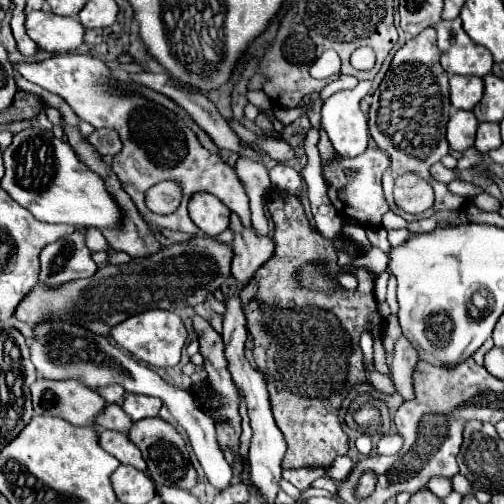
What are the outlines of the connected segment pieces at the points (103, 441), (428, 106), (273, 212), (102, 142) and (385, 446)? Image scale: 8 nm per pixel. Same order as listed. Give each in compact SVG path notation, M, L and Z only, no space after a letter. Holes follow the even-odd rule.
M102 430L100 432L100 446L116 456L122 464L130 464L138 470L142 470L145 474L148 474L146 462L138 450L138 446L128 438L128 434L124 432L116 432L116 430Z
M434 28L424 30L424 34L418 34L416 38L408 40L392 58L390 70L382 78L378 90L374 92L374 110L370 110L368 126L374 142L382 152L390 156L390 168L382 176L382 186L386 200L390 204L390 210L400 214L406 220L418 220L418 216L402 212L392 198L394 180L402 174L414 172L428 180L434 188L436 202L432 206L432 212L438 210L462 210L466 208L466 198L456 196L448 190L448 186L432 180L428 168L438 162L444 154L448 154L448 142L446 142L446 122L450 118L450 98L448 98L448 74L440 68L440 50L436 46L436 32Z
M268 190L266 194L266 208L274 220L274 256L264 262L256 274L252 276L252 282L258 284L254 300L246 304L246 328L248 334L256 340L254 344L264 348L264 374L268 380L268 392L270 392L270 406L276 420L276 426L286 438L288 450L284 456L284 468L300 468L300 466L332 466L332 462L338 456L348 454L348 436L342 430L342 424L338 422L338 412L342 408L344 398L348 396L350 386L366 382L366 368L362 362L362 350L360 350L360 336L362 332L370 332L376 322L380 328L380 336L384 338L384 318L378 316L378 302L374 296L374 282L376 274L372 274L366 266L338 266L338 248L346 252L352 258L362 256L362 250L352 240L338 236L336 240L324 238L318 230L314 230L304 214L304 206L298 196L280 192L280 190ZM316 264L324 270L324 276L328 280L336 280L340 274L354 274L358 280L356 290L348 290L336 282L336 286L328 292L304 288L300 284L300 268Z
M108 128L96 129L87 140L100 154L112 154L114 156L122 148L118 134L114 130L108 130Z
M386 434L378 442L378 454L396 454L396 450L402 448L402 436L400 434Z

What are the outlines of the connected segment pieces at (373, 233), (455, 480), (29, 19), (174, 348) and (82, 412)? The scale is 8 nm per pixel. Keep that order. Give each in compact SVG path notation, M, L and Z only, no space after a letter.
M367 227L366 235L367 232L369 232L369 241L371 244L378 246L378 248L388 254L392 247L388 242L387 232L385 229L382 227Z
M457 473L456 476L452 476L450 482L452 482L452 490L456 490L456 492L460 492L460 494L470 494L470 492L472 492L470 482L468 482L466 478L462 478L462 474L460 473Z
M42 10L26 16L26 32L38 48L50 54L72 52L84 42L84 28L76 18L64 18Z
M150 310L144 314L136 314L114 326L110 330L112 340L128 350L134 358L150 364L153 368L170 368L176 366L181 360L182 348L188 336L182 320L170 310Z
M38 378L32 384L34 414L58 416L74 426L94 424L96 414L106 406L98 392L80 386L80 382L44 380Z

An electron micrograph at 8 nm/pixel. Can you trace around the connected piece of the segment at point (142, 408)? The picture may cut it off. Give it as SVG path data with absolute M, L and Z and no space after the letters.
M128 394L122 408L124 412L136 422L136 420L142 420L142 418L150 418L150 416L156 416L158 410L160 410L162 402L158 398L152 398L152 396L140 396L140 394Z

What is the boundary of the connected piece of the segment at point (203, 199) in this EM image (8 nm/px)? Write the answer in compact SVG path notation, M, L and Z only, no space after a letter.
M196 192L188 202L192 222L208 236L224 232L230 224L230 210L212 194Z

